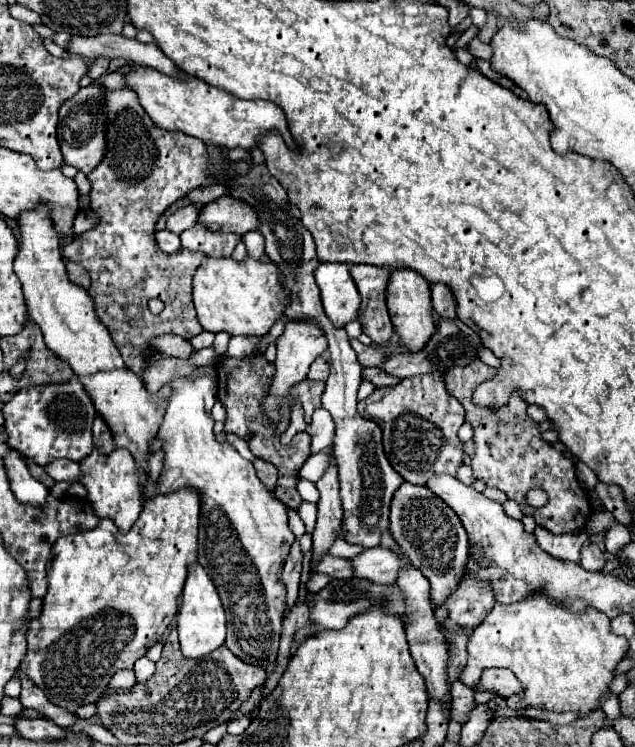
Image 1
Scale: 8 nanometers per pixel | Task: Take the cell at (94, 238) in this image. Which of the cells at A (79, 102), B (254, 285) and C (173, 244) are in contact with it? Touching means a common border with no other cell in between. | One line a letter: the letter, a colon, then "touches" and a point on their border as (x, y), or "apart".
A: touches (105, 140)
B: touches (192, 294)
C: touches (160, 248)

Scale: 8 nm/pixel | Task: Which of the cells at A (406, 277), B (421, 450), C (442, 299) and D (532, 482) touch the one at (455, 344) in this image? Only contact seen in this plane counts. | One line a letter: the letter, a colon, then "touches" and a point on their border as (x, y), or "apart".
A: touches (426, 342)
B: touches (421, 374)
C: touches (449, 318)
D: touches (460, 365)

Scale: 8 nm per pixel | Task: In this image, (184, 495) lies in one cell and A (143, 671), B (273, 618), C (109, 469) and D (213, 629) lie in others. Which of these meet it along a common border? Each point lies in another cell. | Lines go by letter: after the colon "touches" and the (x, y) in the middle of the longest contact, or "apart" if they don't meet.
A: touches (137, 659)
B: touches (199, 511)
C: touches (132, 524)
D: touches (183, 587)

